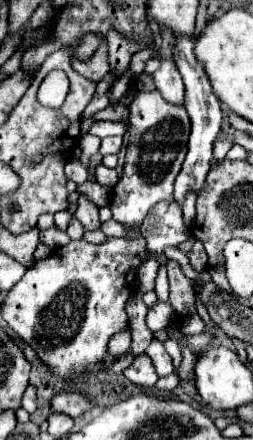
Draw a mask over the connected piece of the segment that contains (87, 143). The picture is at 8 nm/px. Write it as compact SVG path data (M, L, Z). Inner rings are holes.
M86 134L79 141L81 148L83 148L80 161L90 174L91 180L96 181L95 169L90 166L89 157L99 152L101 139L97 136Z

